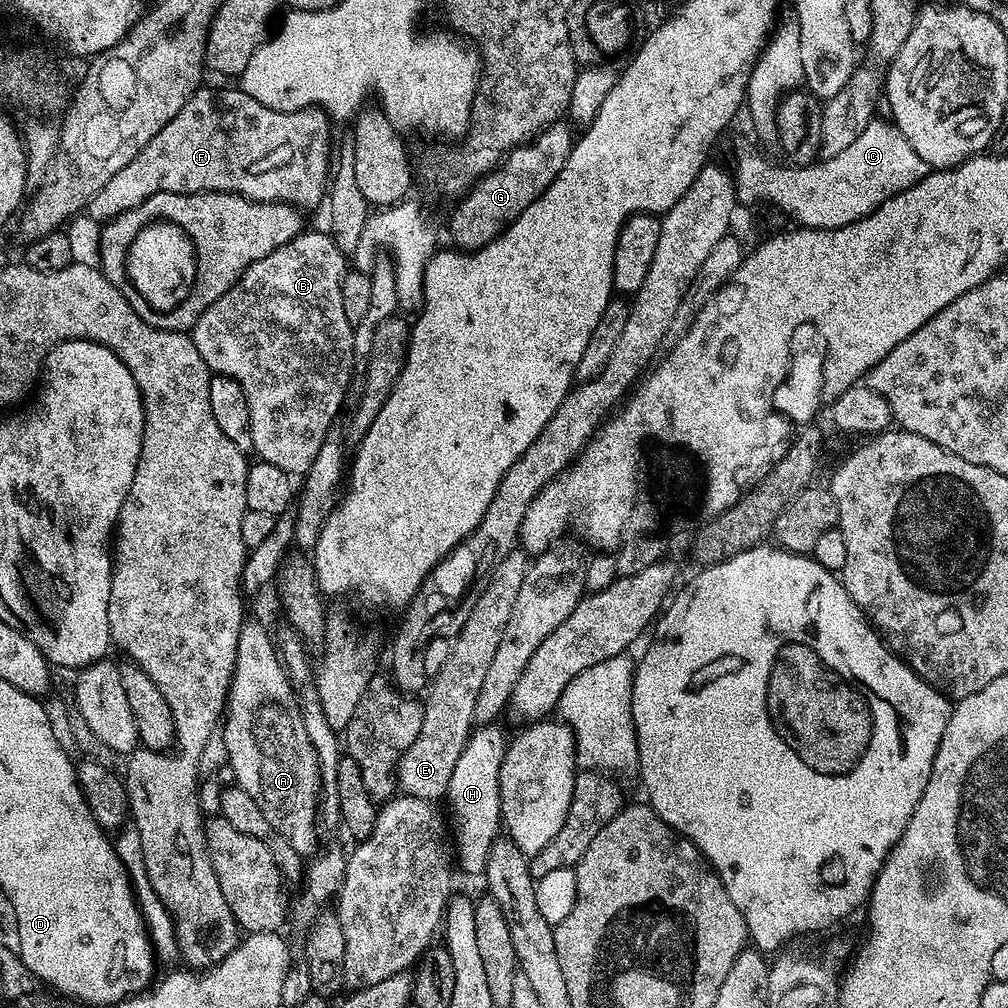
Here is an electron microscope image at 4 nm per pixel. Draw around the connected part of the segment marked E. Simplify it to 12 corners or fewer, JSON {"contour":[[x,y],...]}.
{"contour":[[529,557],[496,567],[431,677],[396,765],[403,795],[447,797]]}

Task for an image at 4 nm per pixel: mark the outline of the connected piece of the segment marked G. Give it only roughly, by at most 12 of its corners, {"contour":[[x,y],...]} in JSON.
{"contour":[[551,124],[481,176],[448,220],[477,252],[566,166],[574,135]]}

